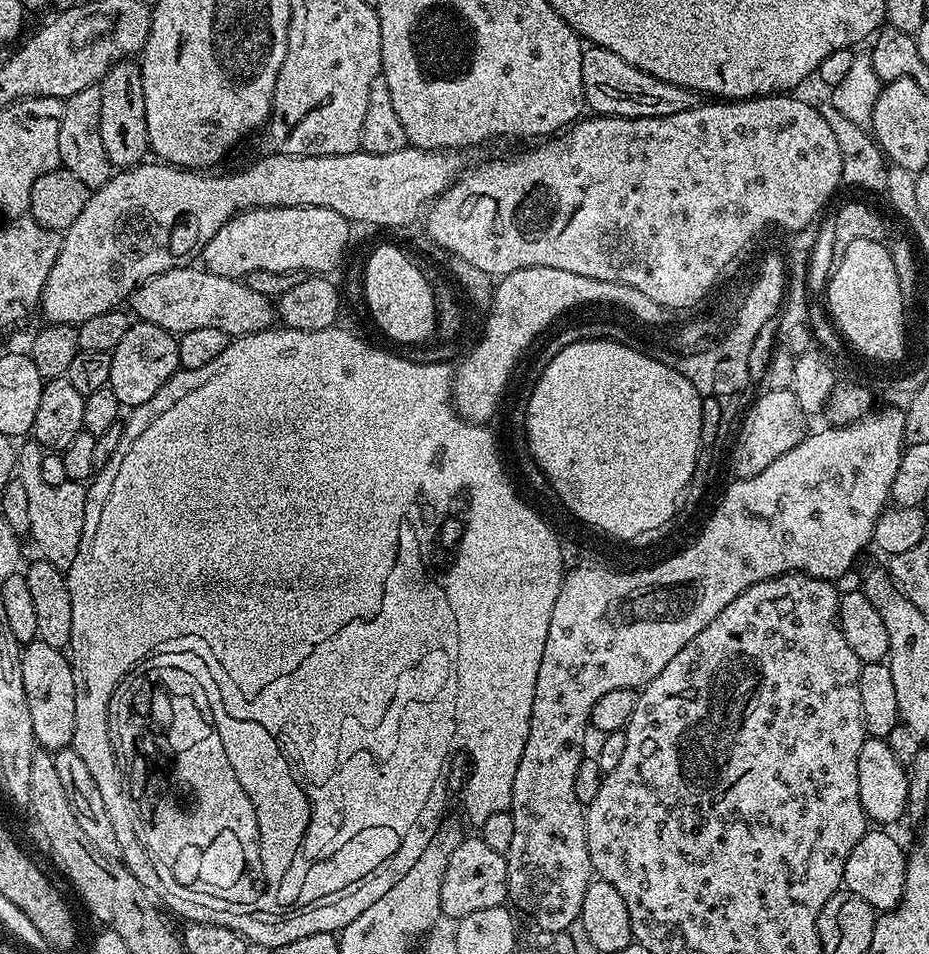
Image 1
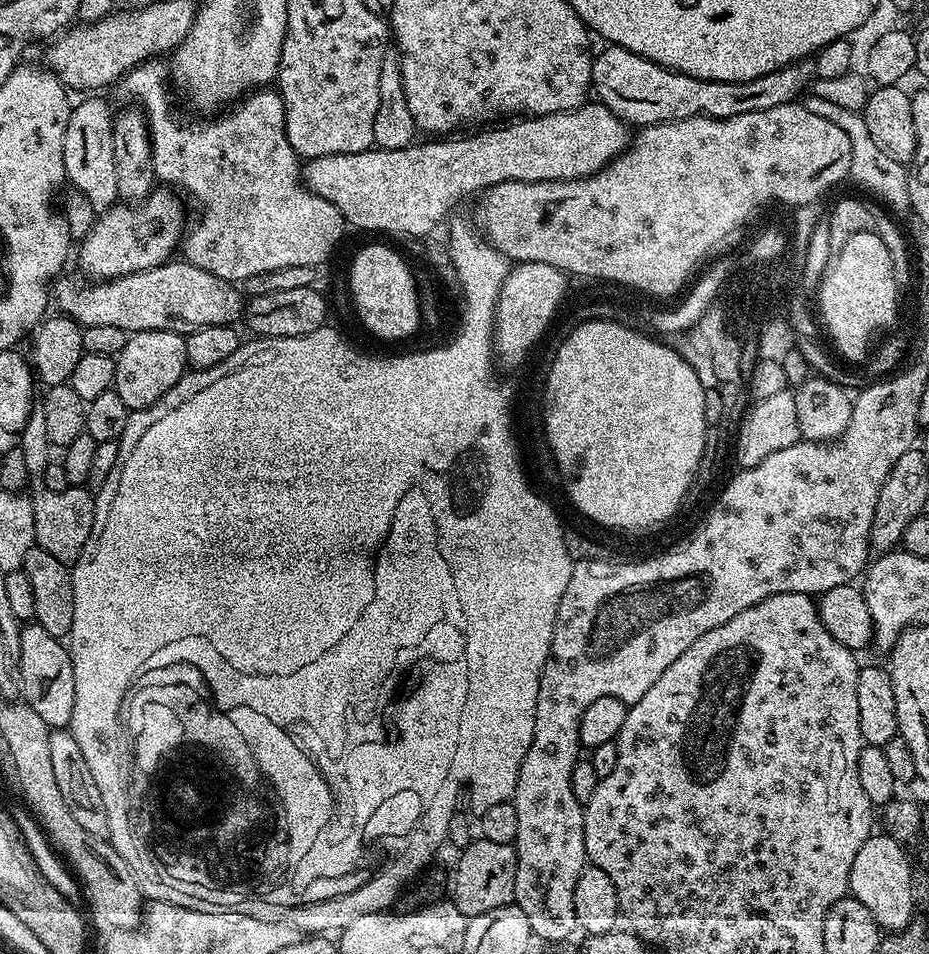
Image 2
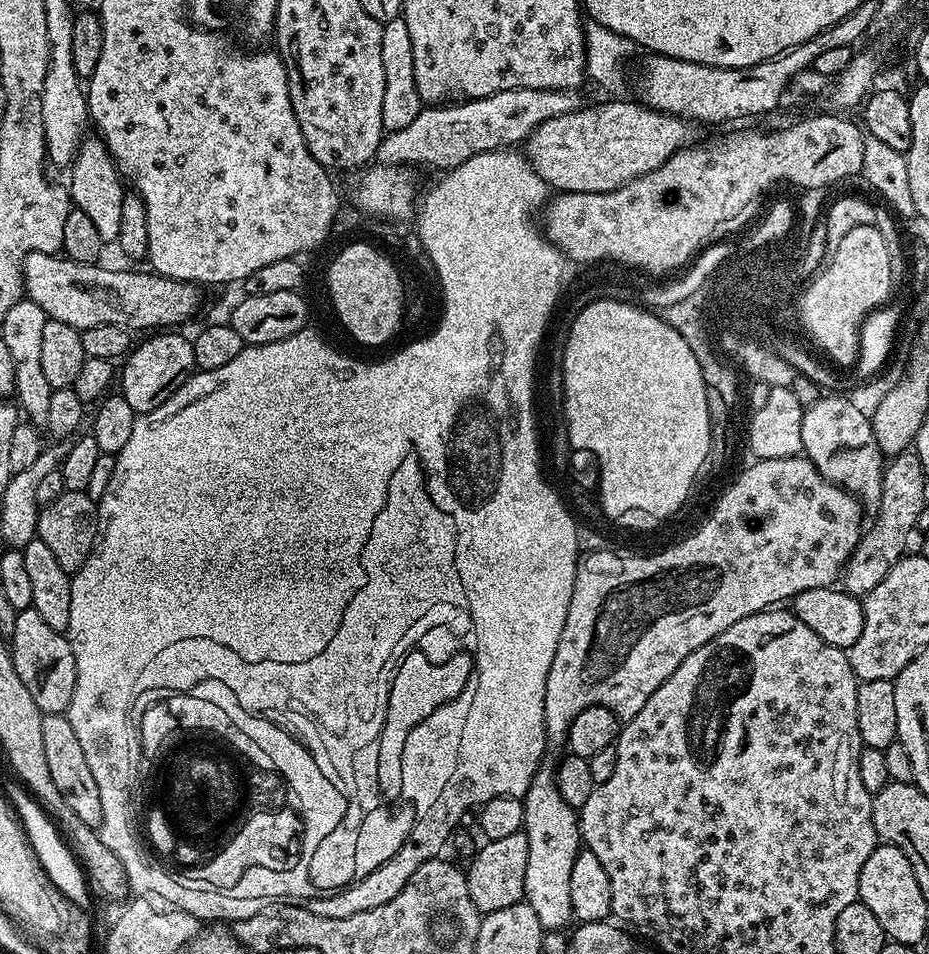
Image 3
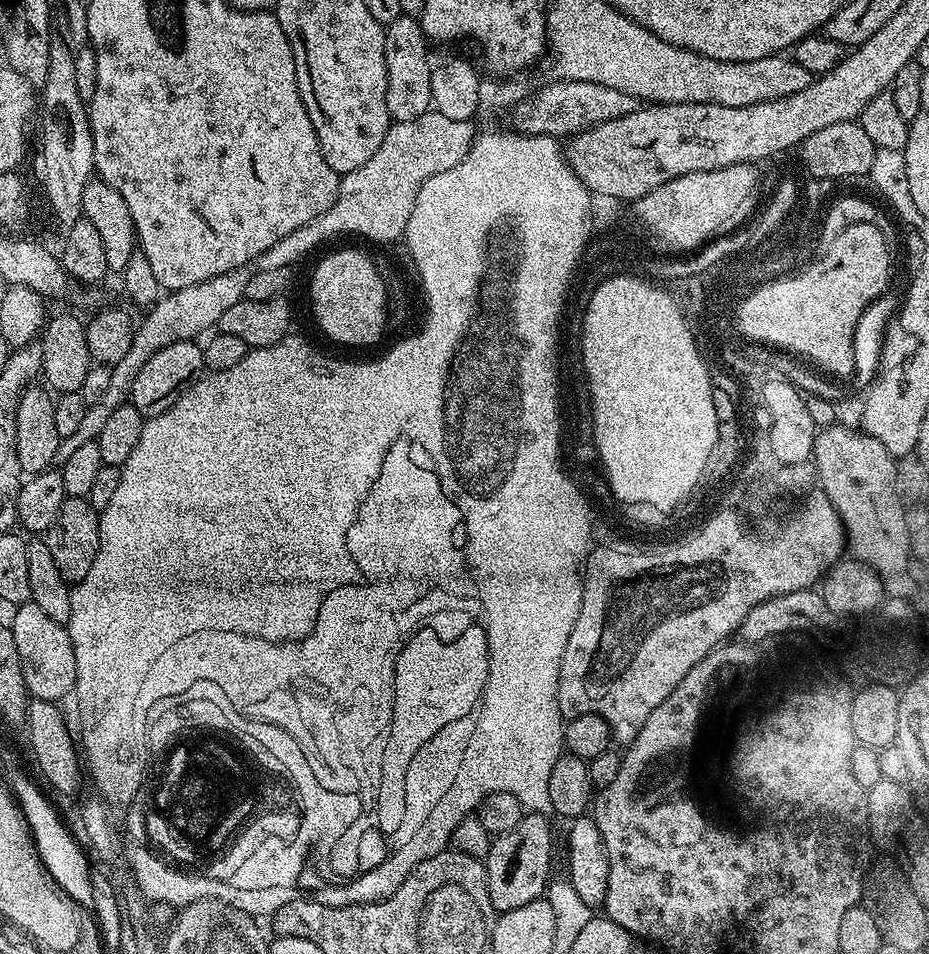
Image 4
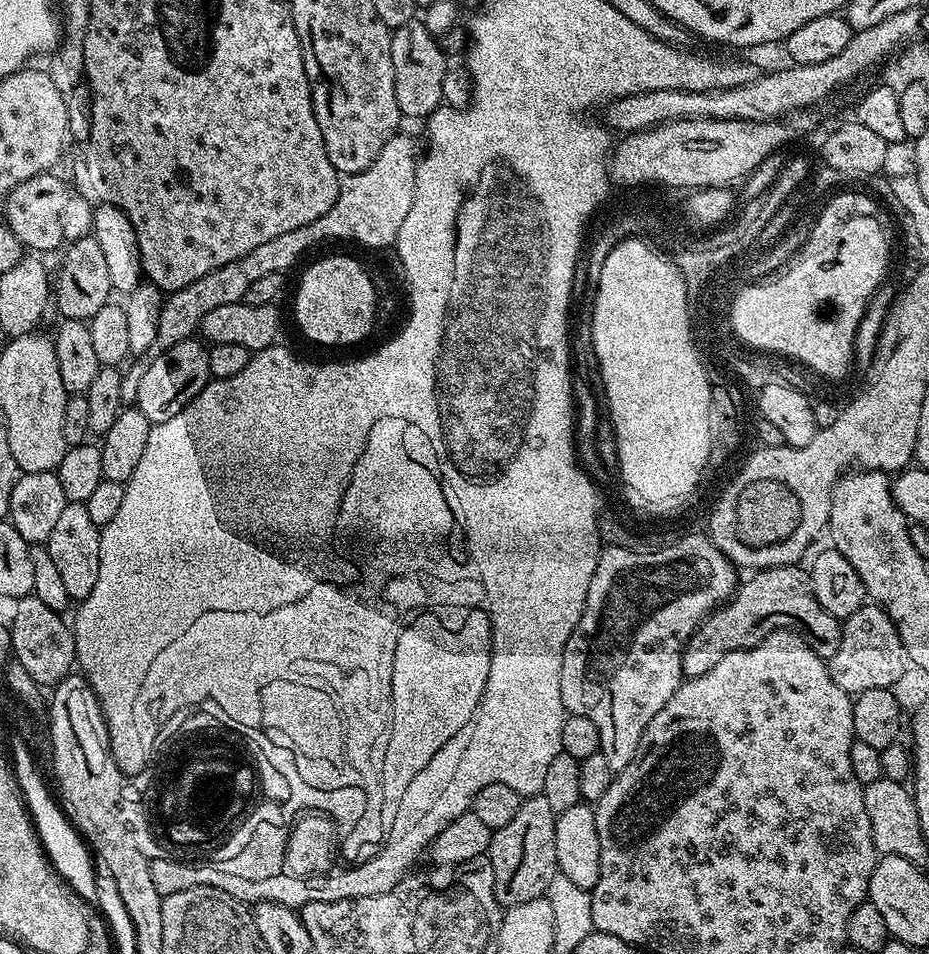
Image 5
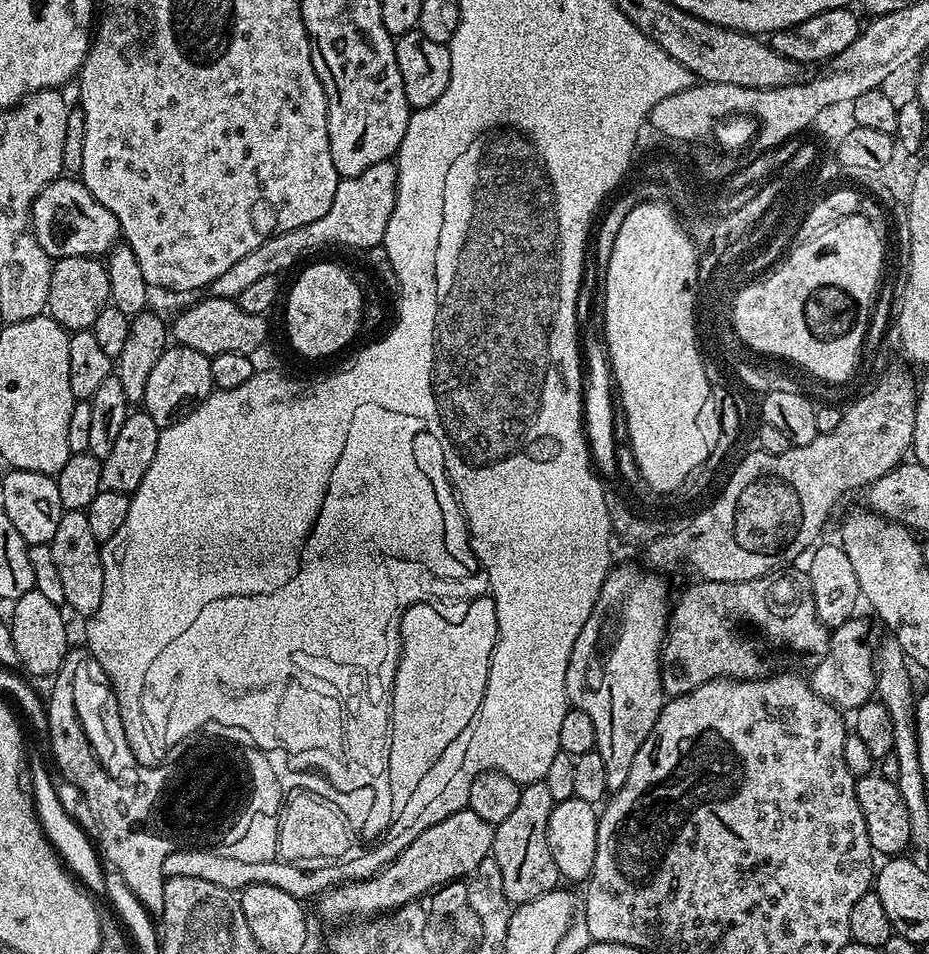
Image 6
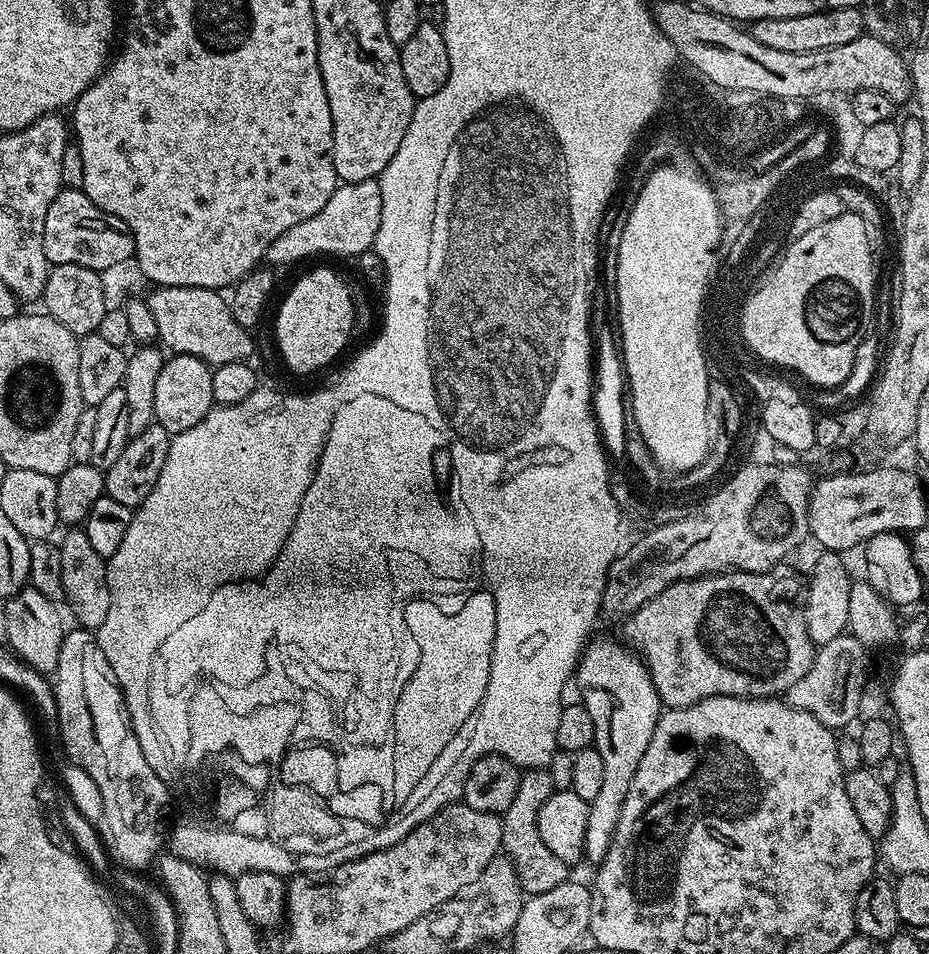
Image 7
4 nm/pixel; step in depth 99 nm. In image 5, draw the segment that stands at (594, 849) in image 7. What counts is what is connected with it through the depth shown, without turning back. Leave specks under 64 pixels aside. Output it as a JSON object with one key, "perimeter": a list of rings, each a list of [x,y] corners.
{"perimeter":[[[689,534],[673,544],[660,546],[660,555],[631,556],[620,549],[604,553],[592,580],[588,608],[582,610],[582,618],[562,653],[560,689],[565,713],[585,716],[598,726],[599,751],[610,762],[613,773],[621,772],[634,758],[638,742],[646,726],[650,726],[650,718],[679,690],[684,676],[684,648],[701,622],[724,601],[732,599],[738,587],[736,575],[736,565],[724,557],[718,546],[693,539]]]}

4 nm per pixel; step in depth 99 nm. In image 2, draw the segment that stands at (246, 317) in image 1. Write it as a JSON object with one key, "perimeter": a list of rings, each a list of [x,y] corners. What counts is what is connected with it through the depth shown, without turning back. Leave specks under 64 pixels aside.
{"perimeter":[[[173,258],[167,264],[159,264],[150,270],[142,270],[134,274],[126,274],[122,278],[105,280],[103,282],[84,282],[76,284],[69,274],[59,277],[51,285],[50,296],[61,313],[72,317],[84,328],[90,326],[118,326],[126,333],[149,332],[150,330],[166,330],[176,332],[185,337],[191,332],[202,330],[206,326],[222,326],[239,321],[242,316],[242,292],[235,283],[218,278],[198,266],[189,264],[183,258]]]}

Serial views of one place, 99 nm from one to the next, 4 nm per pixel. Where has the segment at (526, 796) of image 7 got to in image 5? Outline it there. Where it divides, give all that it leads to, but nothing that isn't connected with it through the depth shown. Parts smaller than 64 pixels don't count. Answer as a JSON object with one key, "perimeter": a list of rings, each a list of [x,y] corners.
{"perimeter":[[[544,795],[521,799],[518,814],[513,820],[495,829],[486,855],[494,866],[494,894],[501,909],[522,906],[522,902],[534,902],[545,895],[547,887],[558,871],[554,850],[554,826],[558,813],[550,810],[550,802]]]}

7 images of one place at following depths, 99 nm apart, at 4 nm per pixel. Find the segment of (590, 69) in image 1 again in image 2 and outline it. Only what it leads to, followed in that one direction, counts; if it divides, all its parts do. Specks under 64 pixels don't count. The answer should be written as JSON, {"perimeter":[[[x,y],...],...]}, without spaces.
{"perimeter":[[[608,44],[601,52],[597,51],[593,55],[591,91],[599,103],[605,104],[615,116],[619,116],[629,125],[647,126],[678,122],[695,116],[734,118],[734,114],[754,114],[758,110],[774,110],[774,106],[799,101],[809,91],[815,74],[815,59],[809,58],[800,60],[797,64],[782,66],[770,74],[762,74],[762,78],[750,78],[750,82],[714,82],[702,78],[690,78],[690,74],[682,74],[669,68],[663,68],[622,46]]]}

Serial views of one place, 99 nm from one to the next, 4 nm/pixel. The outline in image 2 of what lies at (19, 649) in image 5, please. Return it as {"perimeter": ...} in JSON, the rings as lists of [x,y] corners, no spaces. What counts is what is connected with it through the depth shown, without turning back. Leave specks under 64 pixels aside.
{"perimeter":[[[28,622],[21,627],[20,637],[22,638],[22,658],[20,659],[20,691],[19,695],[22,697],[23,703],[30,706],[30,710],[34,710],[34,714],[38,714],[38,718],[42,718],[42,722],[46,722],[49,729],[55,730],[57,728],[68,728],[72,722],[72,715],[74,714],[74,666],[72,665],[72,659],[68,653],[65,641],[59,636],[48,633],[46,630],[42,630],[42,626],[35,622]]]}

